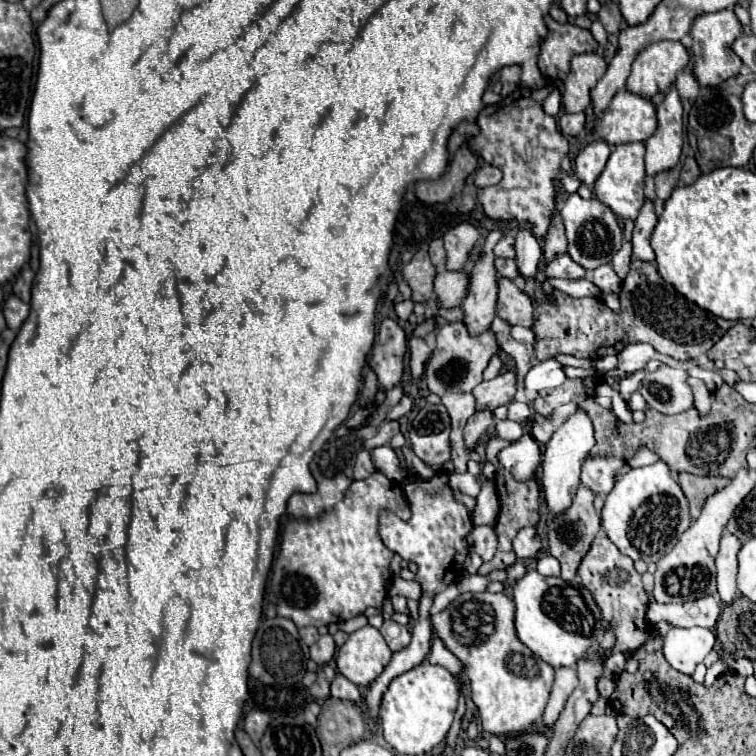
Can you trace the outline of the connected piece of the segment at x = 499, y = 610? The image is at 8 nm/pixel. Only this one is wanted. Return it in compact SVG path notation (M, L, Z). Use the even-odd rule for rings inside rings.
M462 593L454 599L442 613L432 615L432 625L436 635L444 645L464 663L466 675L470 679L470 697L474 693L474 705L478 707L482 729L488 735L506 739L508 735L518 735L520 731L530 731L540 721L544 707L550 697L550 687L554 683L554 667L534 655L514 631L514 603L504 593Z

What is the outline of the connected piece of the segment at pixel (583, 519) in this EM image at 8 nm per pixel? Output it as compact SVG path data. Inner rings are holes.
M580 485L578 487L578 495L574 497L574 503L572 507L564 513L564 515L554 515L554 517L548 517L548 541L550 541L550 555L554 555L560 565L562 565L562 577L564 579L574 579L576 577L576 569L578 569L578 563L580 559L586 555L586 551L590 549L590 543L592 539L596 537L598 529L600 529L600 515L596 513L594 505L594 493Z

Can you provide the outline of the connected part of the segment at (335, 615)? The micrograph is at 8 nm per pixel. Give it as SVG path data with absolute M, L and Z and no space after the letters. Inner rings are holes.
M374 471L368 479L352 481L346 491L346 497L336 503L330 511L322 513L316 519L294 519L290 517L280 541L280 553L272 565L272 573L268 577L268 599L276 603L278 615L292 619L298 627L306 625L328 625L328 623L344 623L360 613L366 607L380 607L386 597L392 575L390 563L394 553L388 551L378 535L378 513L382 509L392 509L398 517L410 519L408 503L404 499L404 491L400 485L390 481L382 471Z

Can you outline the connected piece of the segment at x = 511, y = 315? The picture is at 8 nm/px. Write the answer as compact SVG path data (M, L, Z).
M500 277L498 279L498 303L496 303L496 315L510 325L532 325L532 301L526 293L520 291L520 287Z

